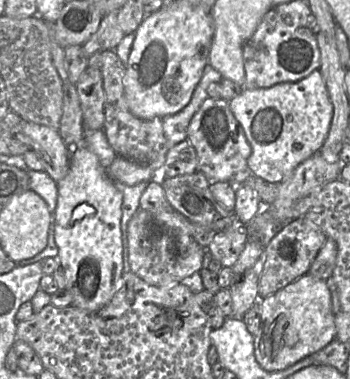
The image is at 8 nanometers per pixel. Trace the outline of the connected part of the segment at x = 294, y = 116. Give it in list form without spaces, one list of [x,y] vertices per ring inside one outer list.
[[[320,69],[314,70],[296,82],[282,82],[269,88],[243,88],[239,95],[228,102],[231,112],[242,126],[252,148],[247,161],[250,171],[270,183],[282,182],[299,164],[319,152],[333,117],[333,104]]]

